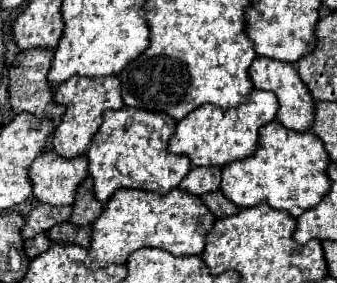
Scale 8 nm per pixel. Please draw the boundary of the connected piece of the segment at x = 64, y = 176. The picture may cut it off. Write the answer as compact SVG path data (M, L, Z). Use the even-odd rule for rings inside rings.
M41 153L29 167L33 195L49 205L71 205L77 185L89 175L89 161L81 157L61 157L59 153Z

